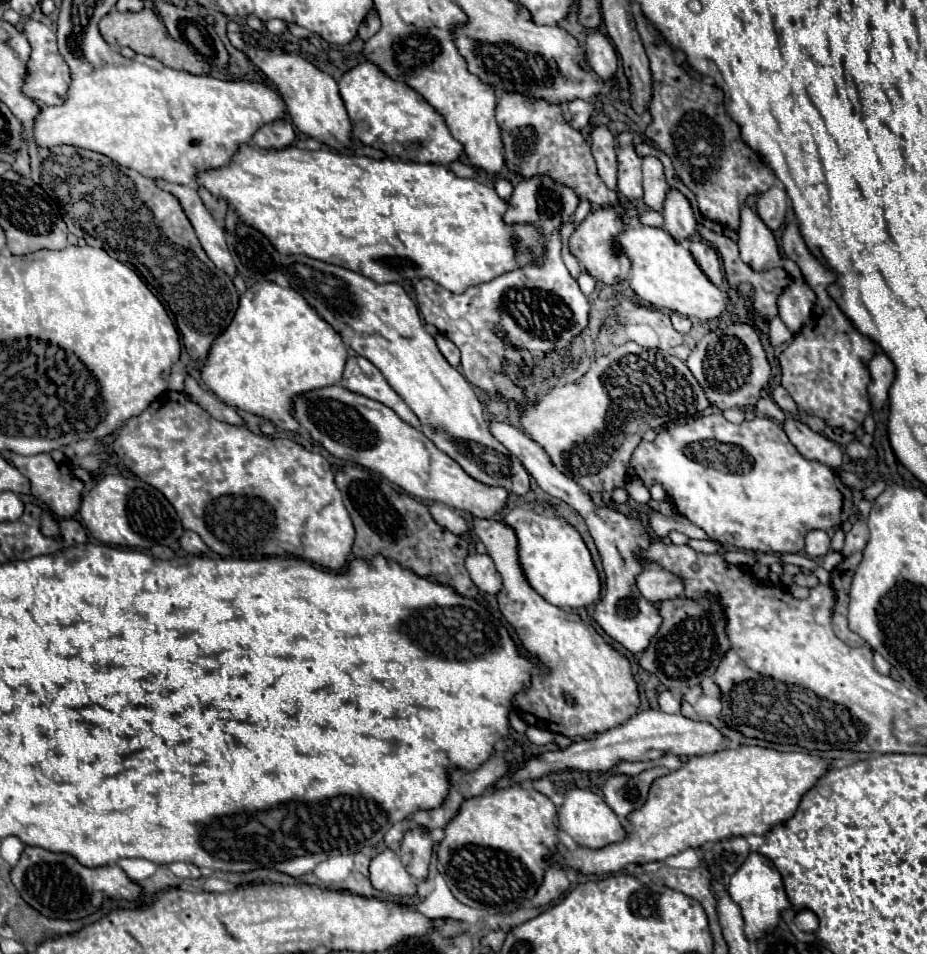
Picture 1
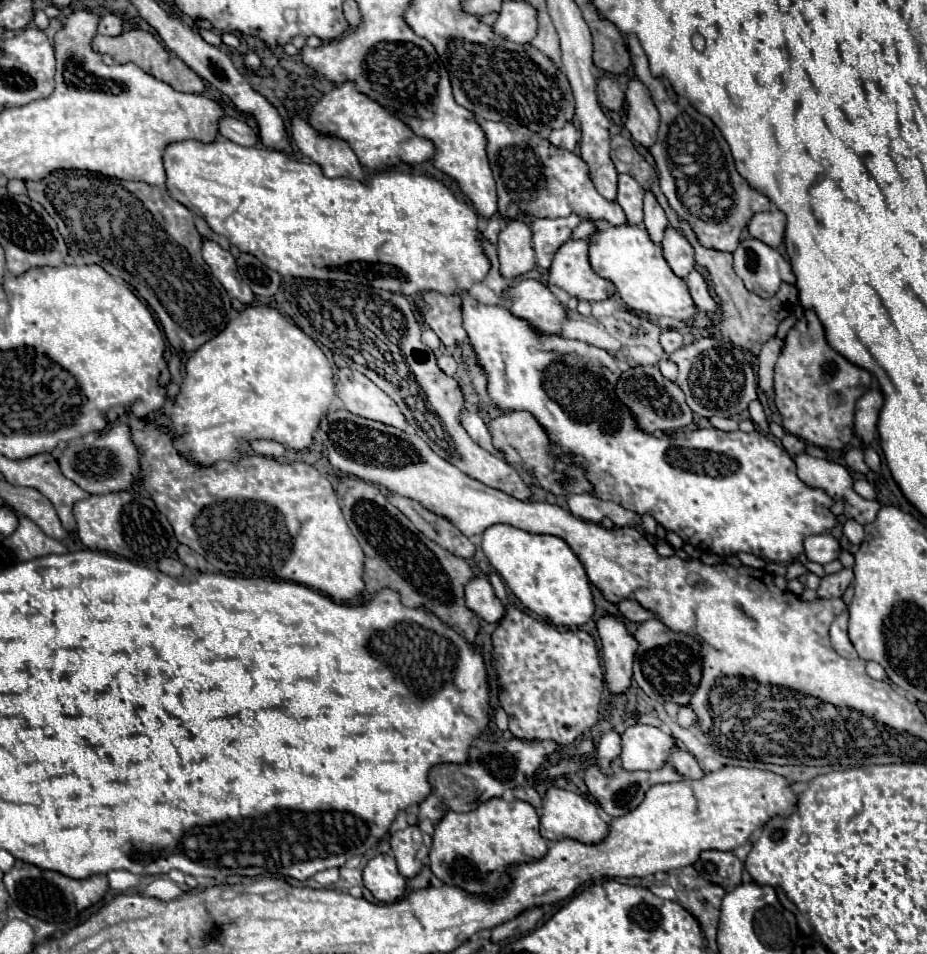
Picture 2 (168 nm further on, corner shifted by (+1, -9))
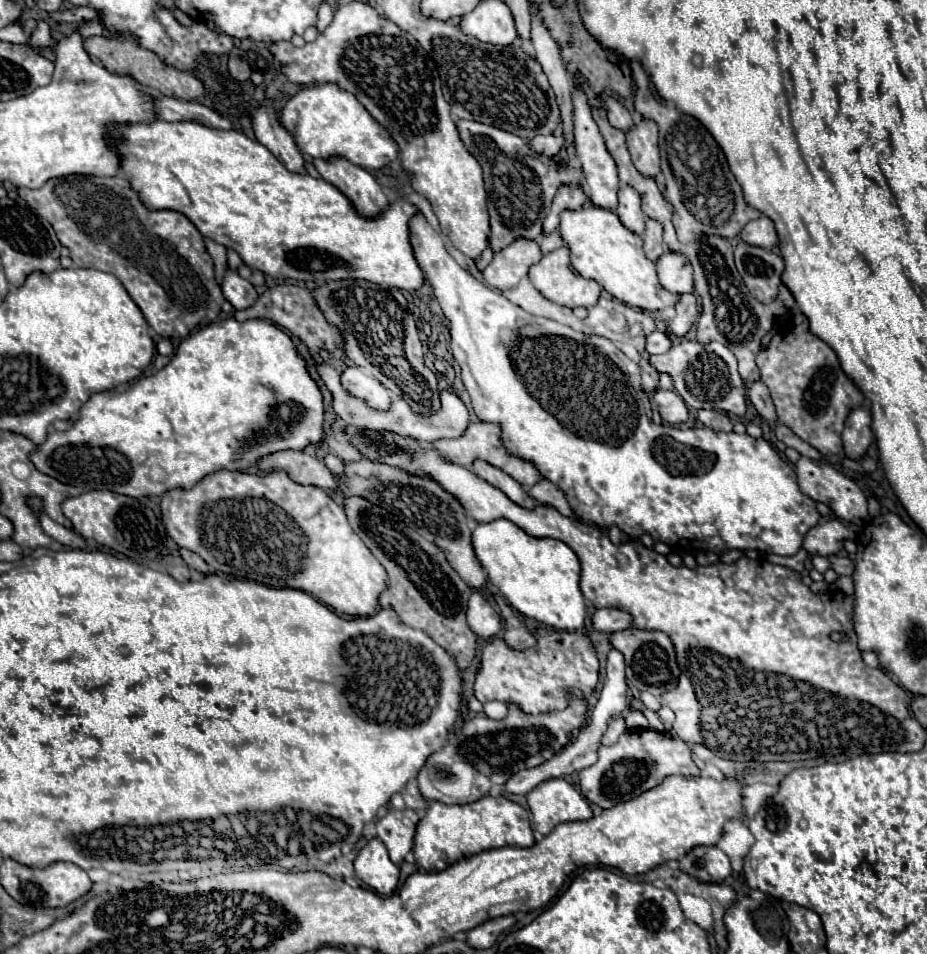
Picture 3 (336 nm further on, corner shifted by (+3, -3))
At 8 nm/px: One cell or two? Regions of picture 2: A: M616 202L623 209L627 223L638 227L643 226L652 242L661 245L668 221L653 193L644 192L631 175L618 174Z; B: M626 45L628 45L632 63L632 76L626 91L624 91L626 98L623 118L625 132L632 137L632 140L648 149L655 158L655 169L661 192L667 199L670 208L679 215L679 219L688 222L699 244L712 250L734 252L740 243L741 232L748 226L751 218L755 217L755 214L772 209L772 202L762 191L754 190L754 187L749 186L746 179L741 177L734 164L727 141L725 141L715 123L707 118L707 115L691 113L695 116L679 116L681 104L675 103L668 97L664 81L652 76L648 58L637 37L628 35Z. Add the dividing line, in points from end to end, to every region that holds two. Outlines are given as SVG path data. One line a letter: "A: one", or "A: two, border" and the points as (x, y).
A: two, border (645, 192), (643, 194), (642, 210), (643, 225)
B: two, border (632, 76), (636, 77), (646, 87), (650, 99), (659, 114), (656, 141), (647, 148)

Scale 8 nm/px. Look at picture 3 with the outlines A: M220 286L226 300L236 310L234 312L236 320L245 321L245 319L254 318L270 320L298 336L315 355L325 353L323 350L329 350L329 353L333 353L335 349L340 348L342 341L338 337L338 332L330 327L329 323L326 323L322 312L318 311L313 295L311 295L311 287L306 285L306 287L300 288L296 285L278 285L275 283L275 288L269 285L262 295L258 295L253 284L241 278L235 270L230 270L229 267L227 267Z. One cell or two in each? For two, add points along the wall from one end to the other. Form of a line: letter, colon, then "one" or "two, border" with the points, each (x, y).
A: two, border (258, 295), (249, 307), (236, 311)

